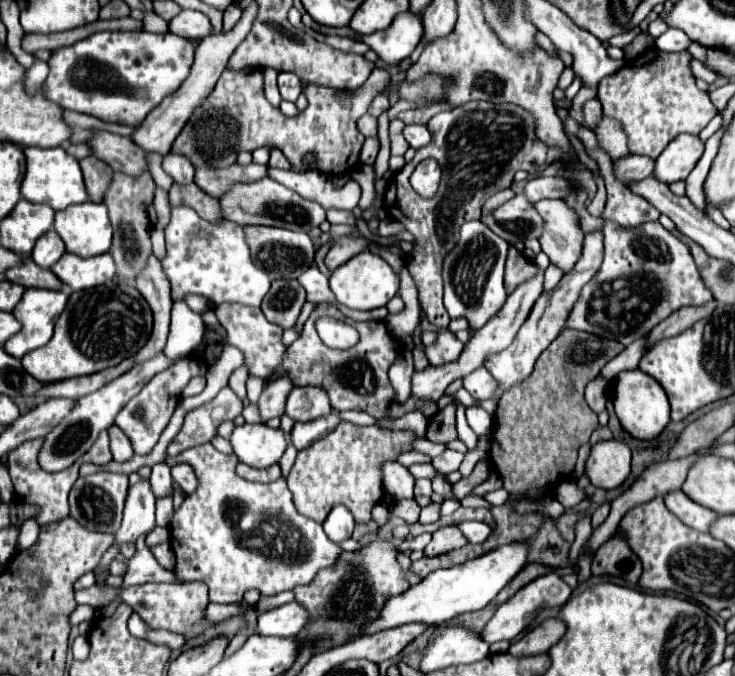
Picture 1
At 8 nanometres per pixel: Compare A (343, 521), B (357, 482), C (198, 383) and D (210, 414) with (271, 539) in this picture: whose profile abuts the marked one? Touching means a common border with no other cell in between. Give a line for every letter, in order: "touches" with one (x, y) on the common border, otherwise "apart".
A: touches (328, 536)
B: touches (296, 507)
C: touches (199, 392)
D: touches (182, 425)

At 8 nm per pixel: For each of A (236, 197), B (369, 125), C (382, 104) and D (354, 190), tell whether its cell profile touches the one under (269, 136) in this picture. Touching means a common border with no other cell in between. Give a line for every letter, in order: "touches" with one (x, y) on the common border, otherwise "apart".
A: apart
B: touches (358, 127)
C: touches (374, 99)
D: touches (323, 172)

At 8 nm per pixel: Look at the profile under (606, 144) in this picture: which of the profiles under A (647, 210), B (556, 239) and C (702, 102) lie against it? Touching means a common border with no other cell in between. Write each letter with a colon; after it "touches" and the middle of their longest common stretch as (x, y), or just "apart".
A: touches (607, 154)
B: apart
C: touches (622, 128)

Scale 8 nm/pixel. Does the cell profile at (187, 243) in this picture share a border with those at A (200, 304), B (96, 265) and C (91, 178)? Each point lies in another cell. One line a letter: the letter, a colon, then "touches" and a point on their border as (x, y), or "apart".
A: touches (199, 295)
B: apart
C: apart

